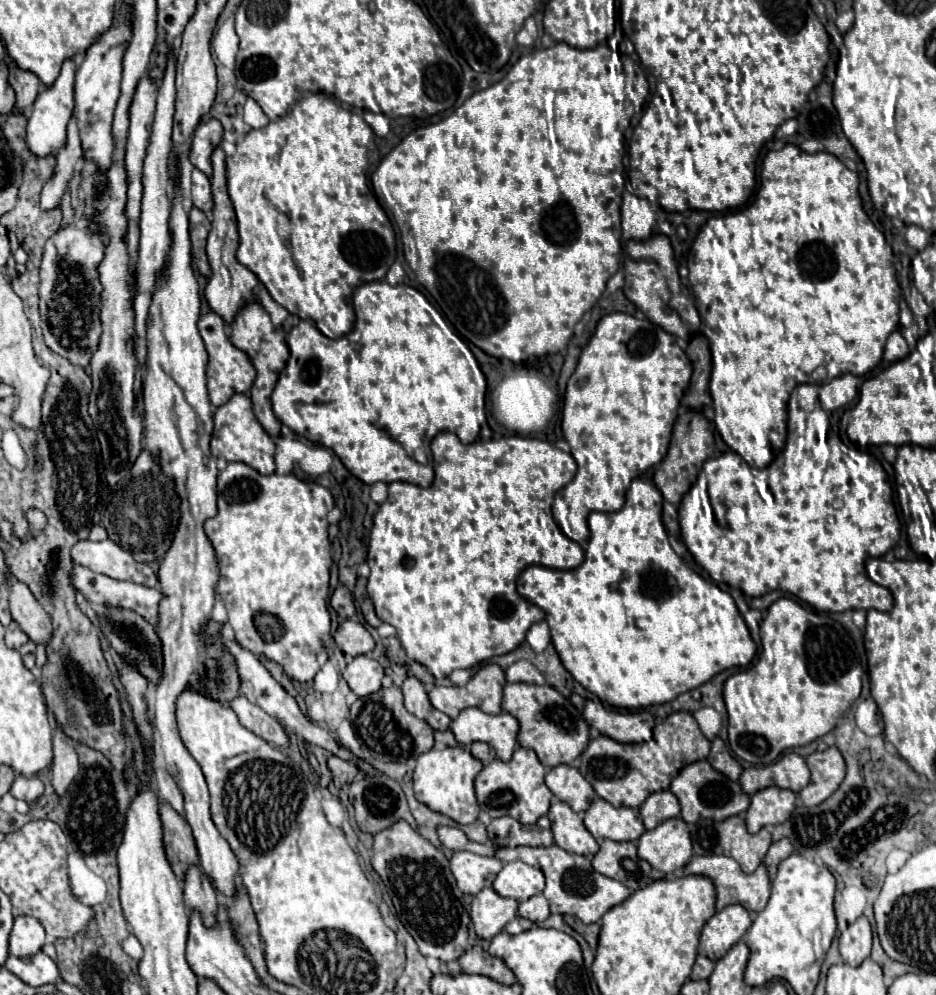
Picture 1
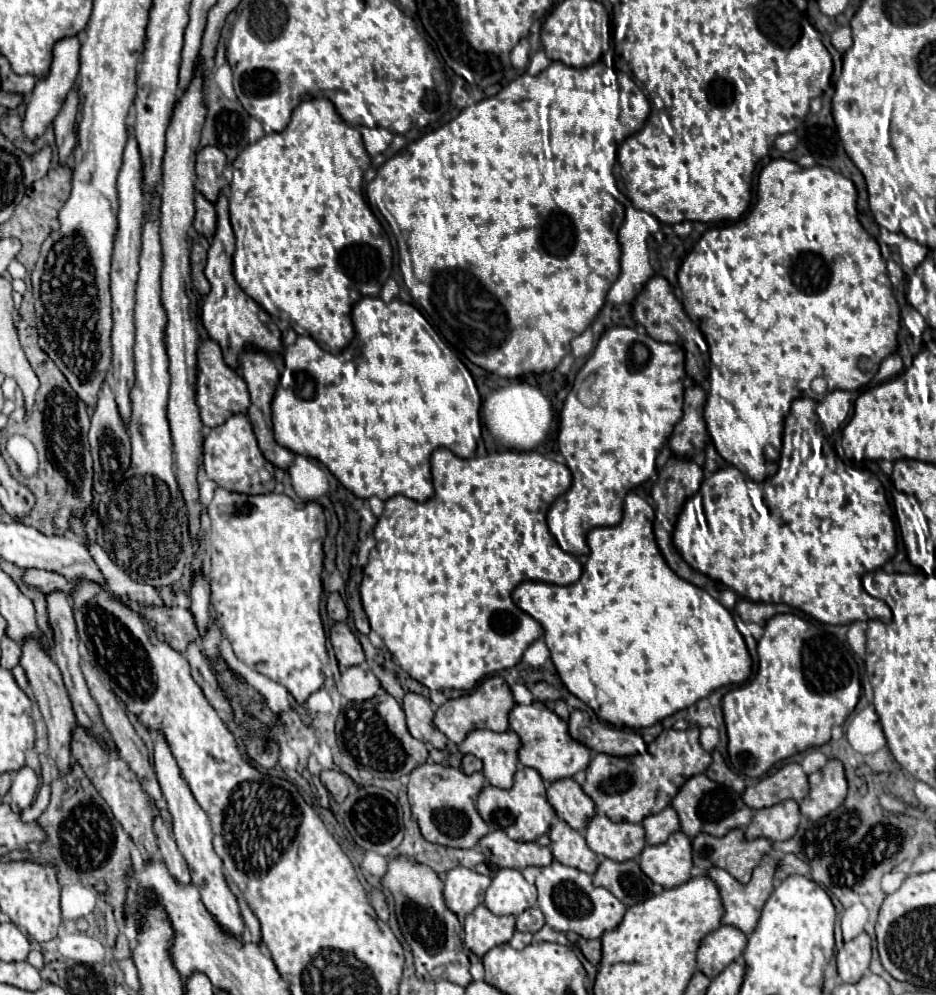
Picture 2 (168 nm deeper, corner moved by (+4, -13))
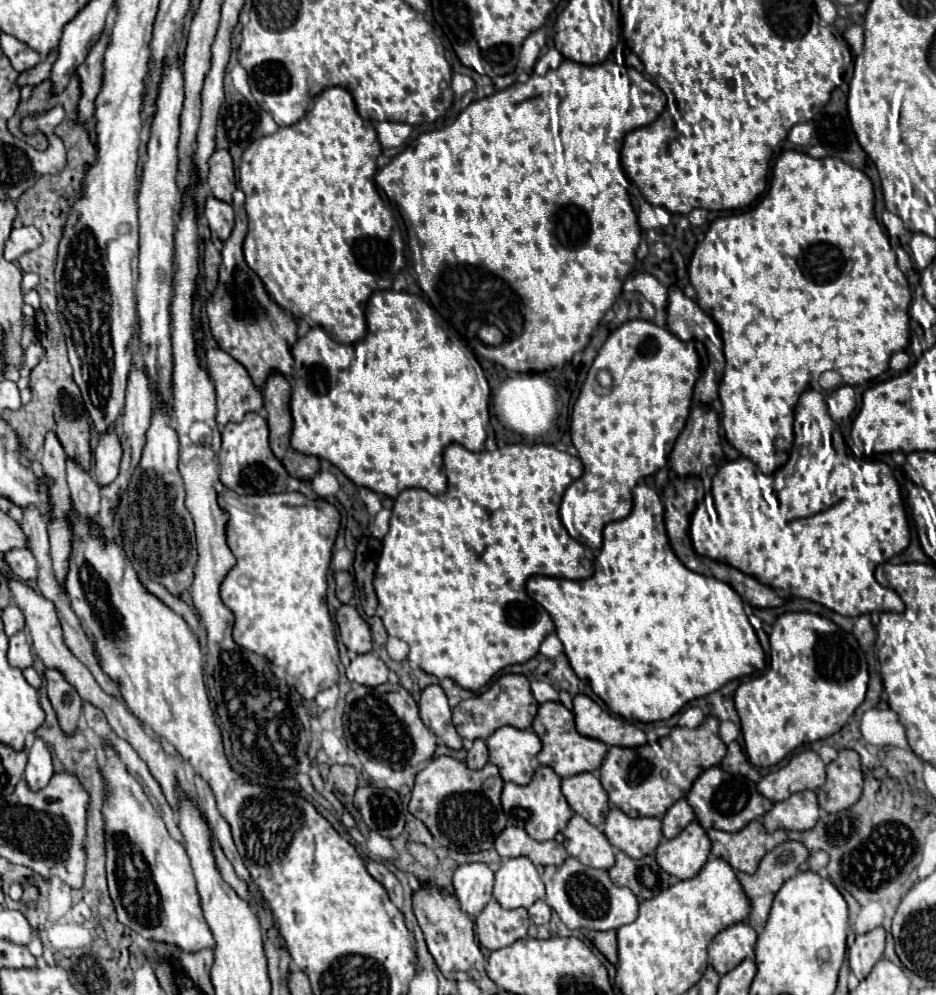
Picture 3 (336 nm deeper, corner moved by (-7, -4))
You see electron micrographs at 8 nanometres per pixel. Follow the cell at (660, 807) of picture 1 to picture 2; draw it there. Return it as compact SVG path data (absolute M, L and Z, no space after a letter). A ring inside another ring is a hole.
M670 805L666 809L662 809L660 813L648 815L642 821L642 825L644 825L644 831L646 831L646 843L650 843L650 845L664 843L670 837L670 833L680 829L678 815Z

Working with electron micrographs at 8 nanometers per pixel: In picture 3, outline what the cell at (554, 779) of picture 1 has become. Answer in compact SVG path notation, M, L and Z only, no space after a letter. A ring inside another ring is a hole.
M589 772L575 774L571 778L565 778L561 782L561 788L569 806L589 824L601 826L605 822L605 816L609 812L609 798L599 778Z

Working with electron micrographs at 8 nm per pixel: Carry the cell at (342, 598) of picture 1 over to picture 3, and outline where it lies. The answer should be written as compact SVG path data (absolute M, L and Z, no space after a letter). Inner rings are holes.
M337 572L335 580L337 580L337 598L343 604L347 604L353 596L353 578L349 572Z

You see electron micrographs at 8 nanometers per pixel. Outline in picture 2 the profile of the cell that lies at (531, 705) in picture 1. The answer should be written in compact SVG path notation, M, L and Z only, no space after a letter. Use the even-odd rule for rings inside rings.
M534 701L532 705L514 705L514 709L508 713L508 723L510 729L518 733L522 743L518 749L520 763L536 769L542 779L552 783L564 777L574 777L578 771L584 771L588 767L590 749L586 745L580 745L578 741L572 741L566 721L562 721L544 703Z

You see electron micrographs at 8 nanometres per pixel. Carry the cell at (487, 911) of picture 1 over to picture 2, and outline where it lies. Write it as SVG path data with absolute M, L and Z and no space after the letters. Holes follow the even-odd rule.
M478 905L464 921L466 947L484 957L492 947L508 943L514 933L514 917L498 917L486 905Z

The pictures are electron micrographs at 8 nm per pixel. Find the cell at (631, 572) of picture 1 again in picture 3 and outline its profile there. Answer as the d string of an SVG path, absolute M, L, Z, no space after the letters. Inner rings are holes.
M637 486L633 490L633 512L619 522L611 522L605 526L603 530L603 546L599 550L599 554L595 559L595 568L593 568L593 576L587 580L563 580L563 578L549 578L549 576L533 576L527 582L527 594L539 602L549 616L555 622L557 628L557 636L565 646L565 654L575 670L575 674L585 680L591 690L603 700L608 710L627 720L637 720L637 722L657 722L657 720L667 720L671 718L675 712L679 712L687 702L707 696L715 690L719 690L723 684L727 684L733 678L739 676L751 676L755 672L761 672L766 668L765 652L757 640L757 634L753 630L753 626L747 620L747 614L743 610L743 600L741 596L725 582L713 578L713 576L703 576L697 572L691 572L689 568L685 568L679 558L675 556L675 552L669 546L669 538L665 534L664 507L659 500L659 494L655 489L649 486Z

